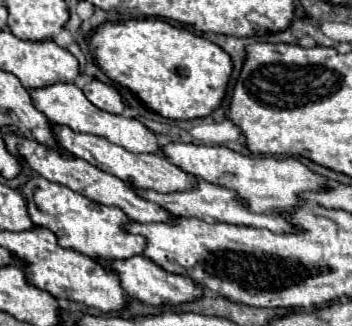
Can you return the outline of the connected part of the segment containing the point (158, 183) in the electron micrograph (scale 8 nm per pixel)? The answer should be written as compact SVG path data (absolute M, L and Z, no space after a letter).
M52 125L52 133L56 137L56 143L64 151L90 161L94 167L98 167L98 169L102 169L102 171L126 181L128 185L150 187L150 189L156 189L160 193L172 193L172 191L192 189L194 183L196 183L196 179L192 175L180 171L176 165L166 161L160 153L132 153L132 151L126 151L124 147L120 147L116 143L110 143L104 137L88 135L88 133L76 133L70 127L66 127L66 125Z

